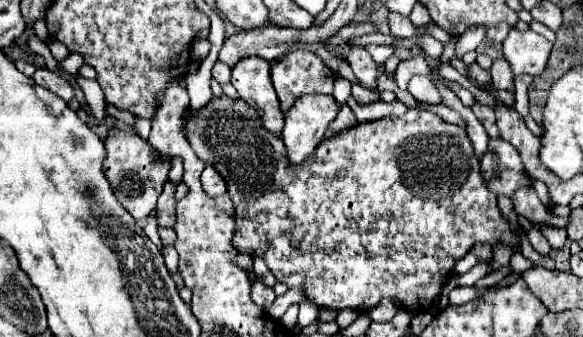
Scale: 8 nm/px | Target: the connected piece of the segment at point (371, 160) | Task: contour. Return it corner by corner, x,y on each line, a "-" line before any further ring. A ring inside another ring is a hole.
215,97
201,111
197,111
197,113
189,111
183,133
187,133
187,141
193,147
193,151
207,165
215,165
215,169
219,169
219,173
227,181
227,191
235,203
235,221
237,221
237,229
235,229
235,237
233,237
235,247
241,253
251,253
253,257
267,259
267,265
271,265
271,273
275,273
279,283
285,283
287,287
303,289
303,293
309,299
313,299
319,307
327,307
333,311
351,307
351,309
359,309
361,313
367,313
367,309
373,309
383,297
391,297
391,299
399,301
401,307
405,307
413,313
427,313
431,307
435,307
433,303
437,301
441,287
447,283
455,261
459,261
465,255
465,251
469,251
473,245
489,243
491,247
495,247
499,241
505,241
505,243
511,243
515,249
519,247
519,237
509,229
507,219
501,215
501,211
497,207
497,197
483,185
483,177
479,177
479,159
477,159
475,151
471,151
471,141
469,141
465,129
443,121
435,113
421,111
421,109
407,109
407,113
403,117
383,117
383,119
377,119
371,123
359,123
351,129
345,129
345,131
333,135
331,139
321,141
321,145
315,149
315,153
311,157
307,157
307,161
303,161
303,165
297,165
297,167
287,161
283,139
271,135
261,125
259,115
241,99
233,101
229,97
221,97
221,99

